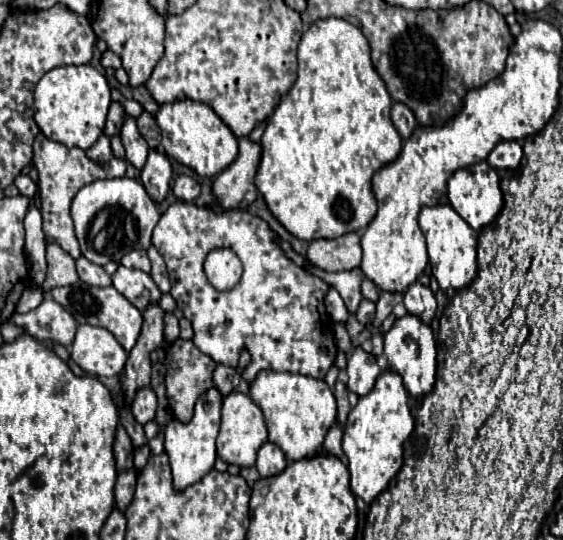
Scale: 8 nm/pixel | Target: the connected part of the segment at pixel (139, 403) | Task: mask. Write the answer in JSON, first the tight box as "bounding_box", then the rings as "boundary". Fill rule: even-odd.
{"bounding_box":[131,388,157,426],"boundary":[[[141,388],[131,404],[131,412],[135,416],[135,420],[145,426],[147,422],[151,422],[155,418],[155,410],[157,410],[157,398],[155,392],[151,388]]]}

